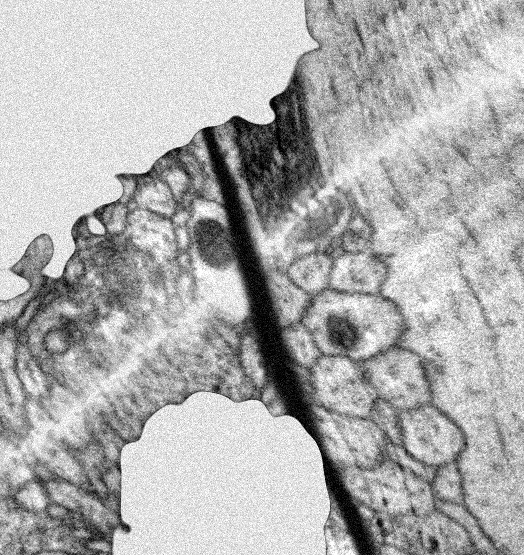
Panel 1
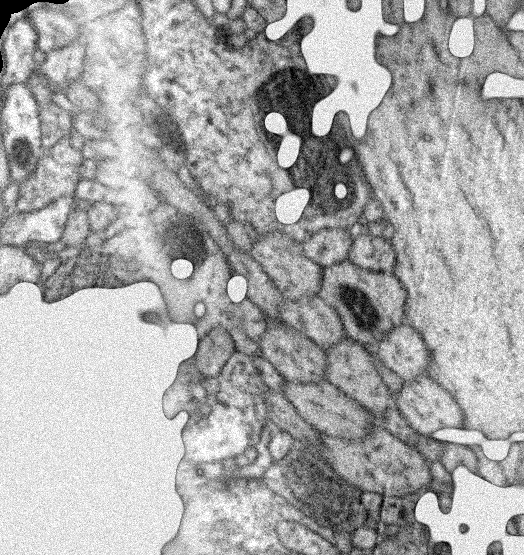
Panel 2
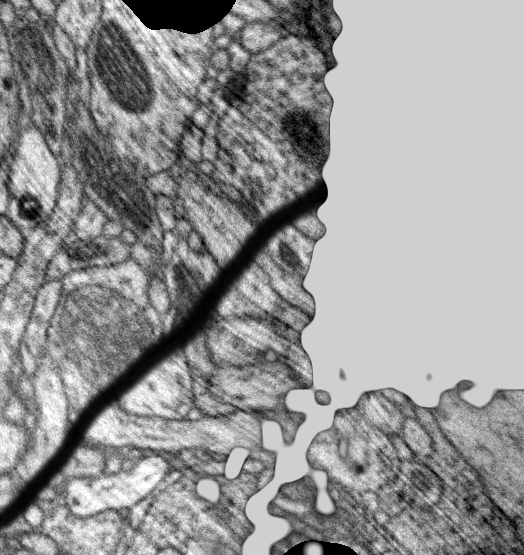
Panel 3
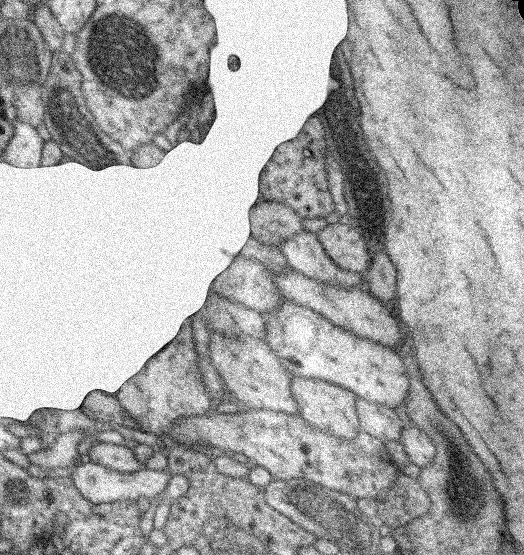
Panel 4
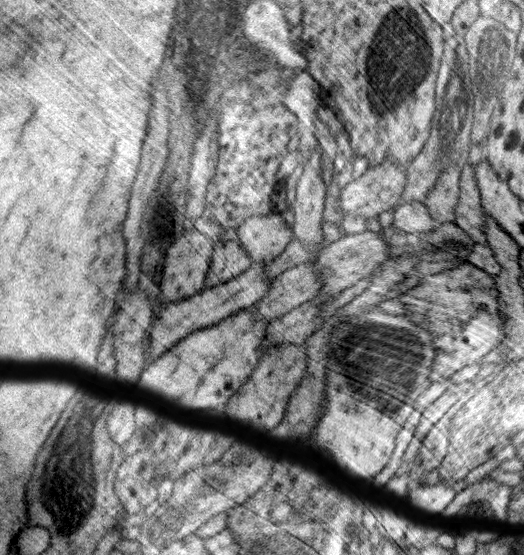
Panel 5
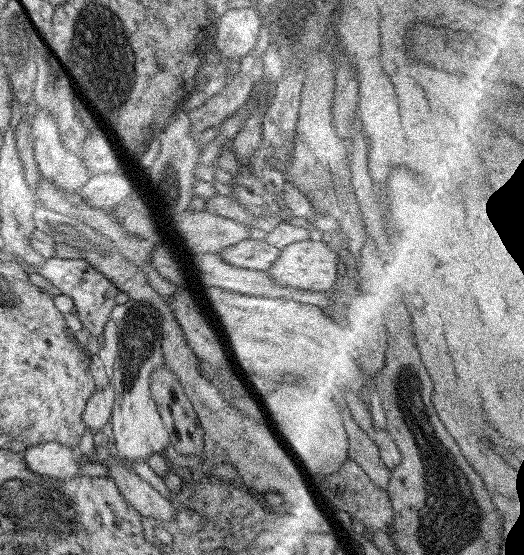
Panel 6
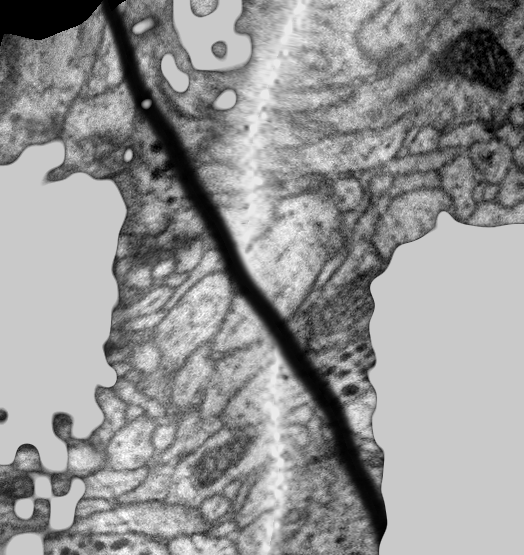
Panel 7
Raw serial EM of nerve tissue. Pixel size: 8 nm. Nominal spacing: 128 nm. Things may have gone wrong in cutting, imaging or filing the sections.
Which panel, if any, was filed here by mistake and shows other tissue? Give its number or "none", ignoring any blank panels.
none

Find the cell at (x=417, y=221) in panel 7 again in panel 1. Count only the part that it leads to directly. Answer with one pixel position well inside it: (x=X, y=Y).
(x=337, y=385)

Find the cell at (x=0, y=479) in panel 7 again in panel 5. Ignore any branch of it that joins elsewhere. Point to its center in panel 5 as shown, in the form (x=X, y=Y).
(x=451, y=128)

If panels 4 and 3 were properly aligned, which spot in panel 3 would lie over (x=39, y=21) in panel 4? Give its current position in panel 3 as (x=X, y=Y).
(x=50, y=16)

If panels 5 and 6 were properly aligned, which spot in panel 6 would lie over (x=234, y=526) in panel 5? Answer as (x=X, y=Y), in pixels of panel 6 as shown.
(x=312, y=529)

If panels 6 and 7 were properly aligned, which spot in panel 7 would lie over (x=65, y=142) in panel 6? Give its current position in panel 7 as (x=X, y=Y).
(x=124, y=469)

